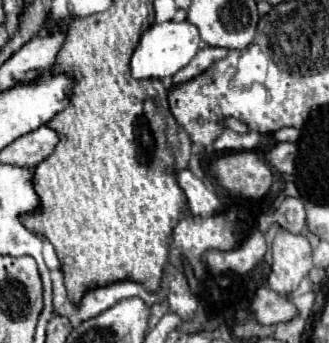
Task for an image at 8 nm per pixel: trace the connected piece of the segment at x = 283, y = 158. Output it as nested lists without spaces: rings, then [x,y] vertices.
[[[278,142],[268,156],[270,164],[282,172],[282,174],[292,174],[294,172],[294,160],[296,160],[296,144],[292,142]]]

